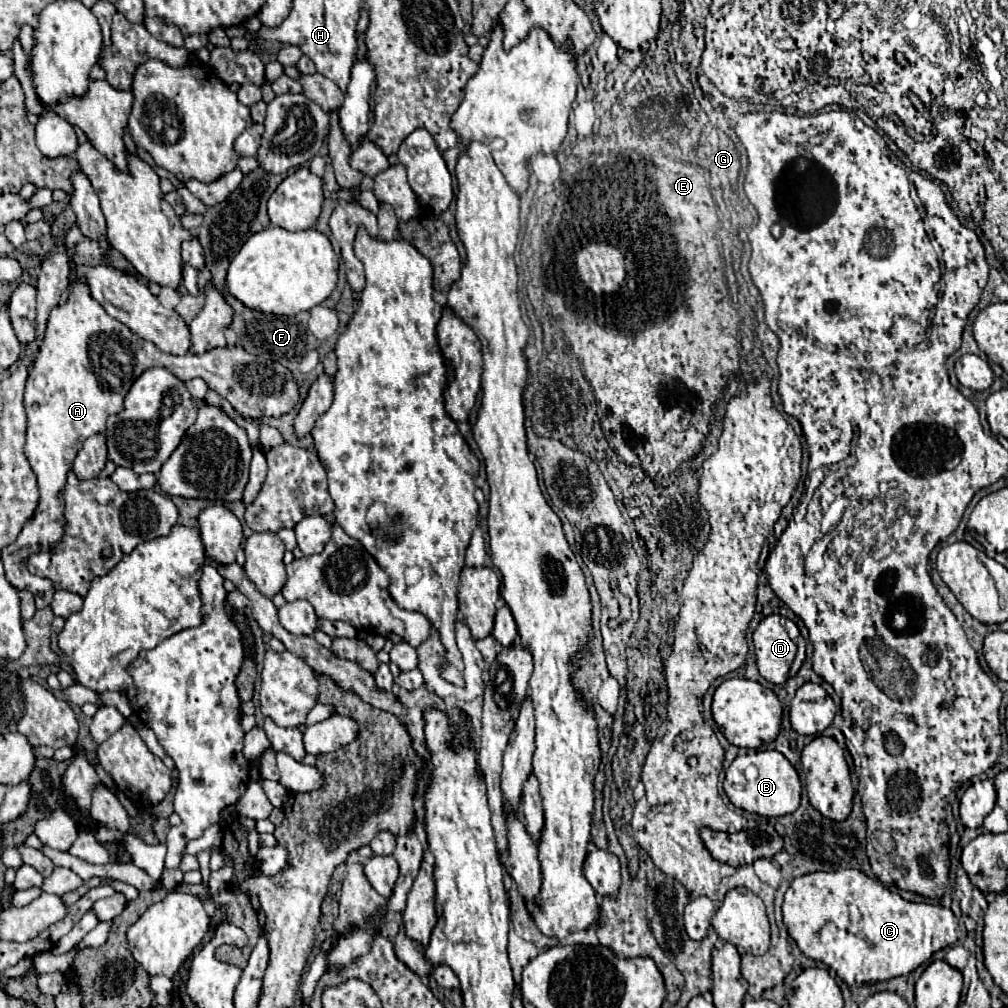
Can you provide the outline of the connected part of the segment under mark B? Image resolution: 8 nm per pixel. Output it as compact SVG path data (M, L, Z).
M747 750L745 754L739 754L733 760L733 764L727 768L723 788L729 800L737 808L755 812L761 816L791 814L799 808L799 800L801 800L799 774L791 766L791 762L777 750Z

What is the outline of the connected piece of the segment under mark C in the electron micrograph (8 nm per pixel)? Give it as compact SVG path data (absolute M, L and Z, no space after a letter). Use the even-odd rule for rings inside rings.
M853 868L811 872L795 878L785 892L783 922L807 958L827 964L841 980L855 986L905 976L941 948L953 946L959 938L959 924L951 908L907 902L881 882ZM849 904L859 908L859 922L849 920Z

